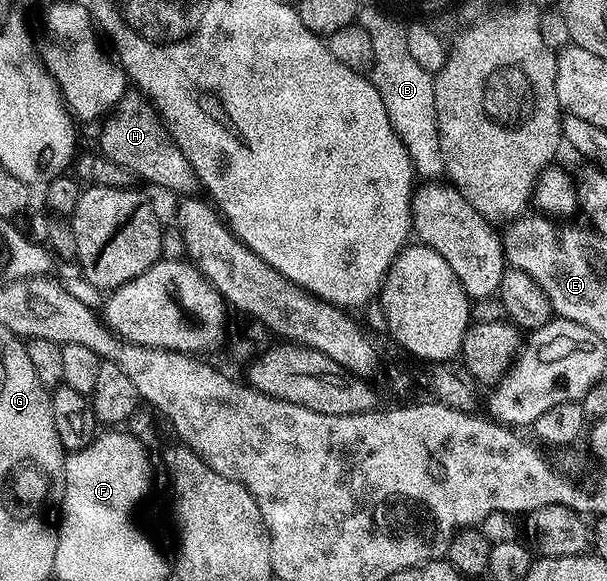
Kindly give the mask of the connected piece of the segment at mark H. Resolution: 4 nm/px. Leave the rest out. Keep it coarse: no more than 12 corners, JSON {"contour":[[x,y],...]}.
{"contour":[[126,92],[100,150],[149,187],[197,193],[196,173],[151,102]]}

